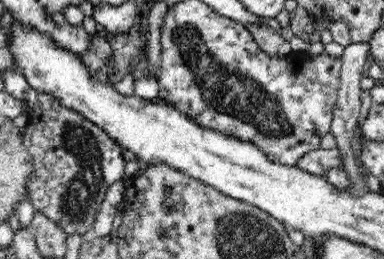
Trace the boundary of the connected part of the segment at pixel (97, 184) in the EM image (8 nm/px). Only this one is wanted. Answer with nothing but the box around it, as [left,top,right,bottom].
[22,95,126,241]

